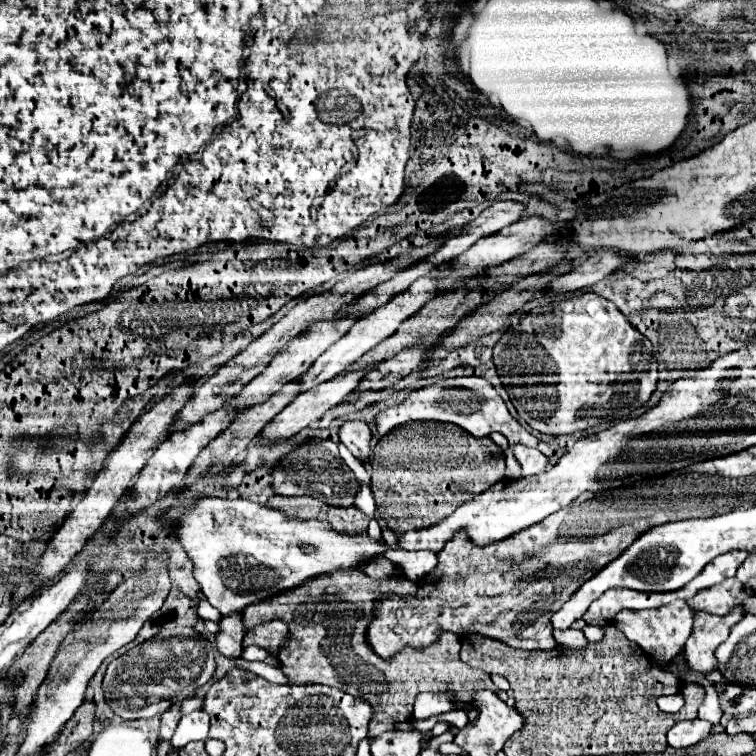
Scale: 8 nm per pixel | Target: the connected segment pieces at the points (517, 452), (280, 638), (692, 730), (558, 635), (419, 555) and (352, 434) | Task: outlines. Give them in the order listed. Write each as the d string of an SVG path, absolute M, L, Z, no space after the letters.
M514 445L512 455L516 457L516 461L522 467L522 477L538 475L538 473L546 471L546 467L548 467L548 459L538 449L530 449L526 445Z
M274 619L264 625L256 625L256 629L246 633L242 643L244 643L244 647L248 647L248 645L264 647L266 651L270 651L276 657L280 647L286 645L286 641L288 641L288 625L284 625L284 621L280 621L280 619Z
M684 720L676 723L668 731L668 745L674 749L684 749L690 745L696 745L700 739L704 739L711 732L712 723L706 720Z
M554 629L554 639L564 647L582 647L582 645L586 645L584 635L576 629L566 629L566 631Z
M390 549L386 553L386 557L390 561L396 561L396 565L400 565L406 573L406 577L410 581L420 581L424 579L438 563L438 557L432 553L432 551L414 551L414 553L408 553L408 551L400 551L400 549Z
M348 421L340 427L340 441L350 449L350 453L366 463L370 461L372 457L372 447L370 447L370 441L372 441L372 431L366 423L362 421Z

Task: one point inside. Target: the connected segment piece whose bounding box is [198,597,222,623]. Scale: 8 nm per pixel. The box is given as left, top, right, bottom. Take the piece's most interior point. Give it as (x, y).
(205, 611)

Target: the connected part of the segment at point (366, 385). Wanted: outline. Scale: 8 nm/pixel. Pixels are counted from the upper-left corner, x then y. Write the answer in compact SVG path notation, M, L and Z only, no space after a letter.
M410 347L410 349L402 349L396 357L380 363L378 367L370 369L368 377L362 377L360 385L356 391L352 391L352 395L348 395L344 399L344 403L354 403L358 401L362 391L382 391L382 389L390 389L388 385L392 385L394 381L398 381L400 377L410 375L412 371L418 369L418 365L422 363L424 355L430 351L432 347Z

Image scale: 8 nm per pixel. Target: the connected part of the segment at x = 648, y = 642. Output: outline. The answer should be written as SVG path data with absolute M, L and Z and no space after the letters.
M676 599L674 603L658 609L646 609L646 611L620 611L614 619L614 625L618 627L630 641L638 643L644 651L654 653L660 661L670 661L682 647L688 635L692 633L692 623L694 623L696 611L688 607L686 601Z

